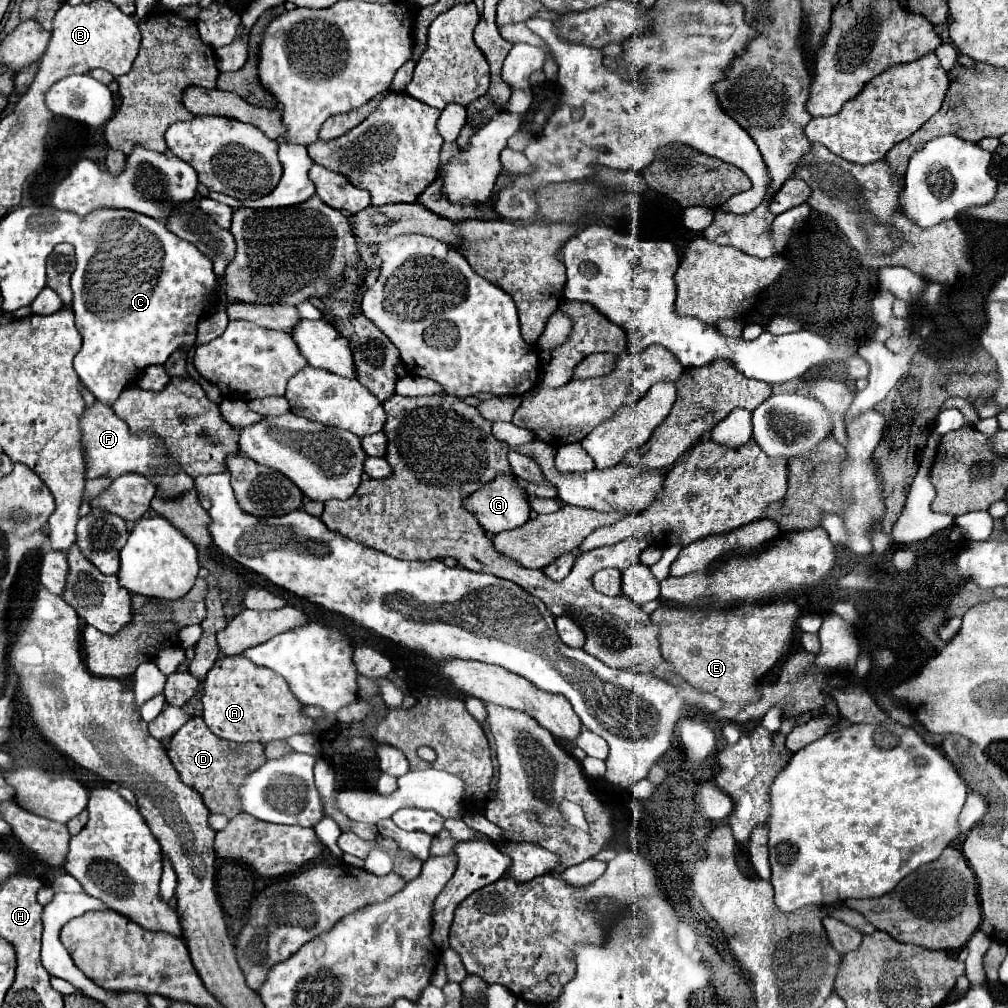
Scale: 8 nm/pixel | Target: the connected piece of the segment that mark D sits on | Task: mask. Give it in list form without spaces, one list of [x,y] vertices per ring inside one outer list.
[[[199,716],[191,718],[187,724],[183,724],[183,728],[173,736],[173,742],[171,742],[167,754],[173,762],[173,766],[177,768],[181,780],[203,796],[203,802],[209,808],[209,812],[215,812],[215,814],[219,812],[219,814],[225,814],[227,818],[233,818],[243,812],[243,808],[239,808],[239,796],[237,796],[243,776],[247,776],[247,772],[253,772],[255,768],[263,766],[263,762],[267,760],[265,752],[263,752],[263,744],[227,742],[227,740],[215,736],[205,726],[203,718],[199,718]]]

